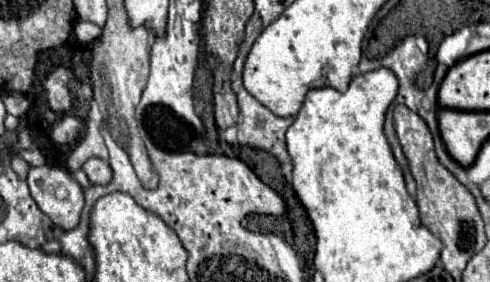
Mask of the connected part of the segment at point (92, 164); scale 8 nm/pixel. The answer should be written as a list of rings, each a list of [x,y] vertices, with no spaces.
[[[99,157],[87,159],[83,165],[83,171],[87,173],[91,183],[99,183],[99,185],[105,185],[105,181],[109,181],[109,177],[113,177],[113,171],[109,169],[107,161],[103,161]]]

